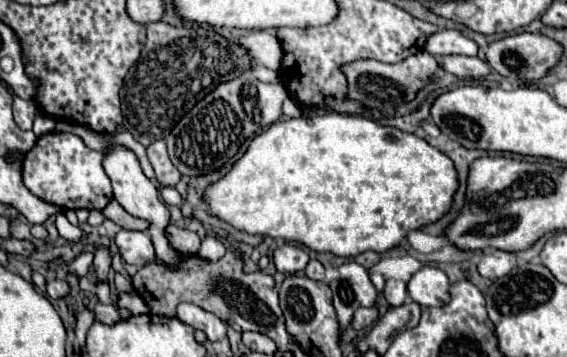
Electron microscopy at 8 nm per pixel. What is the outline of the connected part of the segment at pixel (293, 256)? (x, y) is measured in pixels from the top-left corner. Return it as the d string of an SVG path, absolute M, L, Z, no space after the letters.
M283 243L273 251L273 263L275 263L277 271L287 273L287 275L303 271L307 261L309 261L309 255L293 243Z

